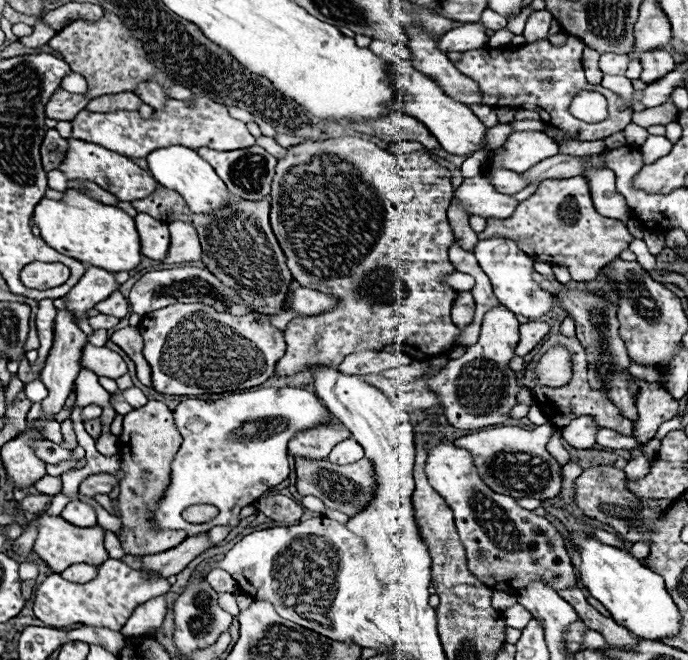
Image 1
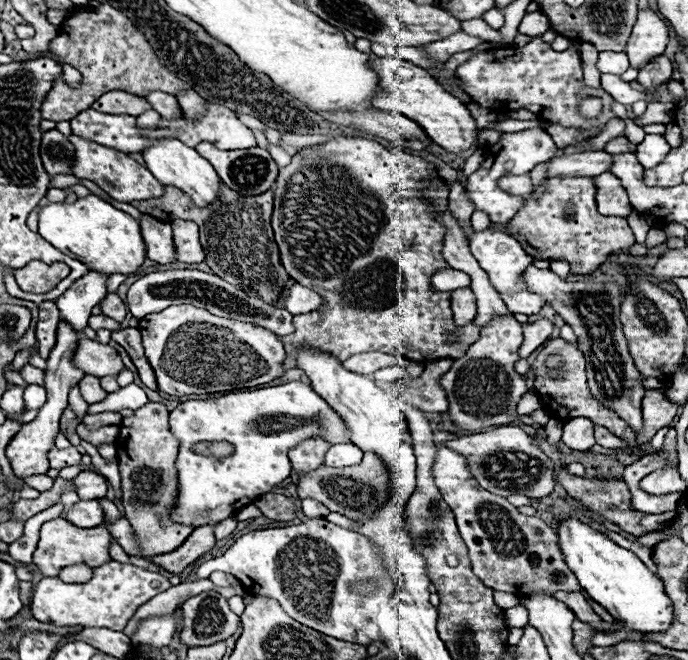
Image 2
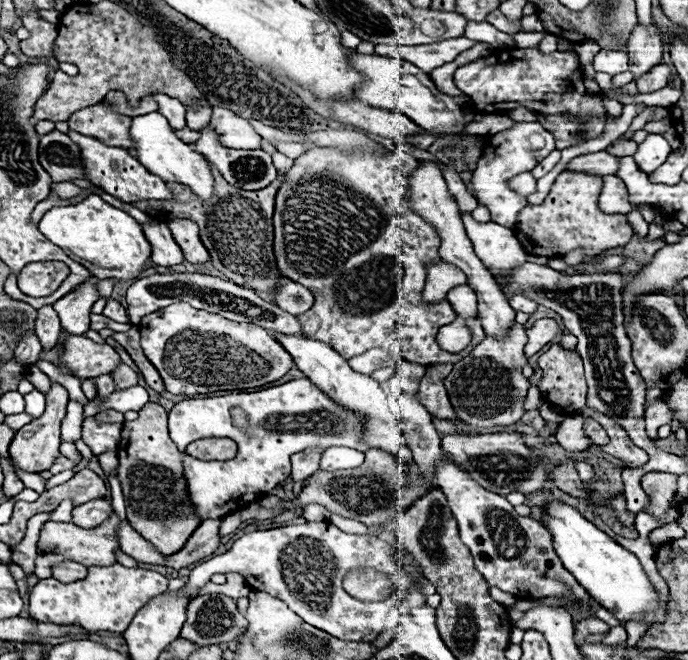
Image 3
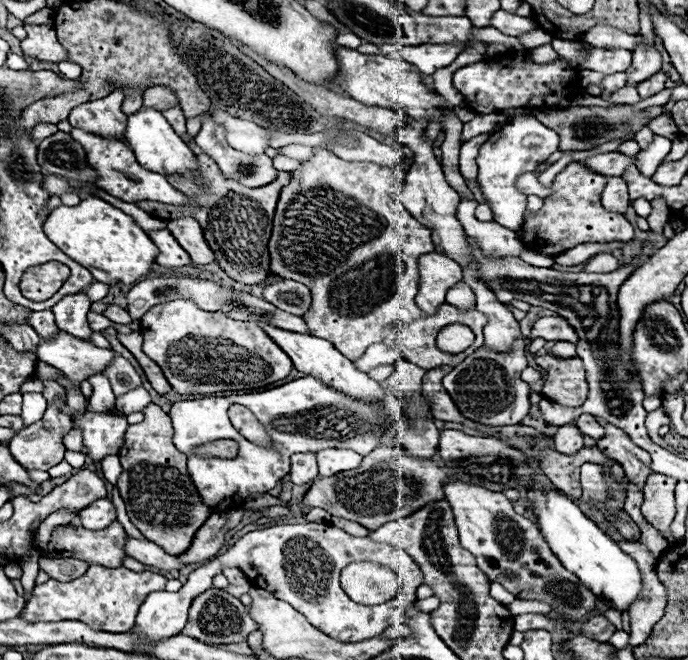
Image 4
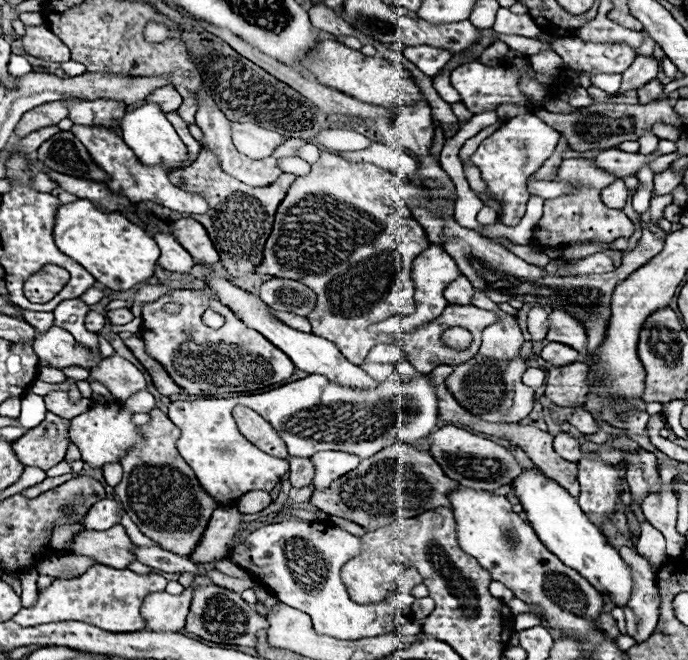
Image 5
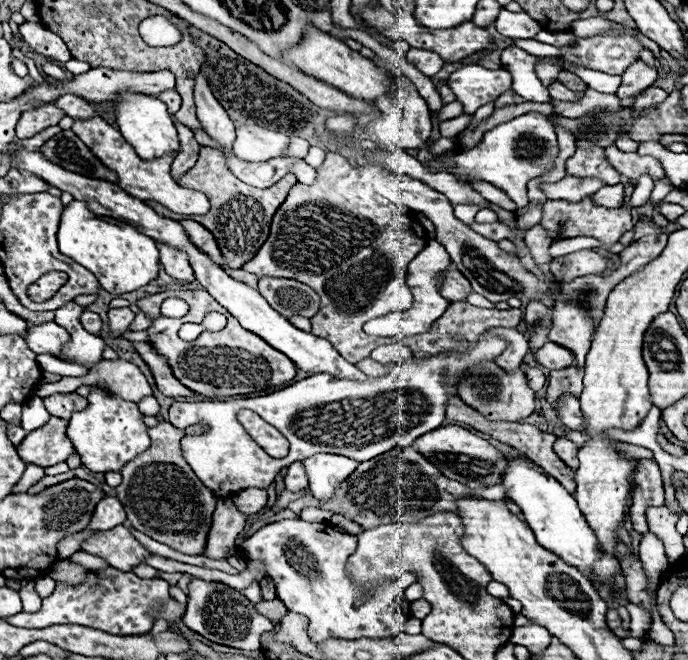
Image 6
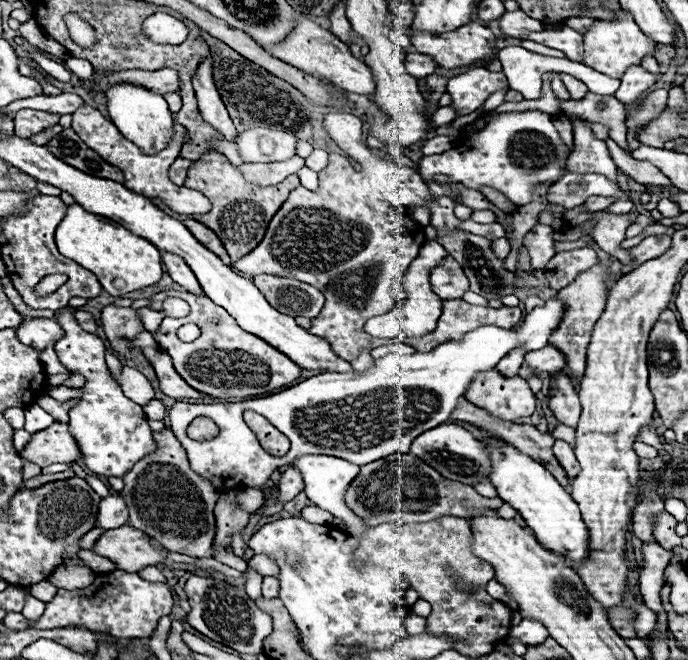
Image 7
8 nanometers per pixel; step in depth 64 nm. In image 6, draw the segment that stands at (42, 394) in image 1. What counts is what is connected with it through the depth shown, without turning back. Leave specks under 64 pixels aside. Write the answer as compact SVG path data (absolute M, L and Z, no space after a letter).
M32 396L32 398L22 402L22 424L20 426L26 432L32 432L34 428L40 428L42 424L46 424L48 418L50 418L50 414L46 412L46 408L42 404L42 398Z

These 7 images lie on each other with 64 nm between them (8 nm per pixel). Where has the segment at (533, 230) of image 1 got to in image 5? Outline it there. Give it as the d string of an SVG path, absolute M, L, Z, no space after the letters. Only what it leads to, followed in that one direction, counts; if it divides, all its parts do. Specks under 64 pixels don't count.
M570 158L564 160L556 182L566 182L574 186L574 192L546 200L544 202L544 214L538 220L534 228L534 238L542 248L560 248L566 244L576 242L614 242L616 238L630 238L634 234L634 224L628 220L628 216L622 210L610 210L600 200L600 190L612 184L616 176L610 176L608 172L602 172L594 166L592 160L586 158Z

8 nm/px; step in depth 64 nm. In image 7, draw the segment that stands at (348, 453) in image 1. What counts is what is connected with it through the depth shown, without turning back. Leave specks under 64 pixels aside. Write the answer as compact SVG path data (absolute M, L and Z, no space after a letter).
M314 454L314 456L296 458L296 460L292 462L292 466L298 466L298 470L300 470L302 476L304 476L304 484L306 484L304 492L306 492L306 496L308 496L316 506L320 506L320 508L332 512L334 516L342 518L342 520L348 524L348 532L358 538L358 536L362 534L362 532L358 532L358 526L364 526L364 524L362 524L362 520L358 520L358 516L354 516L354 512L350 512L350 508L346 508L346 504L344 504L344 492L346 492L350 480L358 474L358 466L352 464L352 462L348 462L348 460L342 460L342 458L336 458L336 456L324 456L324 454L320 454L320 456Z

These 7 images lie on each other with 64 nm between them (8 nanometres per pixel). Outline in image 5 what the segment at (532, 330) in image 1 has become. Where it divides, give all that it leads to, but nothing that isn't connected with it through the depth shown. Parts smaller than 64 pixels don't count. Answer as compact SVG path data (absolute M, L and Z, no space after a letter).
M552 310L552 314L548 314L546 318L546 324L548 324L548 332L546 332L548 342L560 342L572 346L580 352L580 360L584 360L586 334L582 324L578 324L570 314L562 310Z

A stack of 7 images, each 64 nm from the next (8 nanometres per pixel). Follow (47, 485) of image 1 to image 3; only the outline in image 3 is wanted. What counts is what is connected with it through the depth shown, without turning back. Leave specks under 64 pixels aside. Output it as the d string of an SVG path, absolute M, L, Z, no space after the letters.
M16 470L16 474L20 476L20 480L24 482L26 488L32 488L32 490L36 490L36 492L44 492L44 490L46 490L46 484L44 484L44 480L42 480L38 474L22 472L22 470Z

